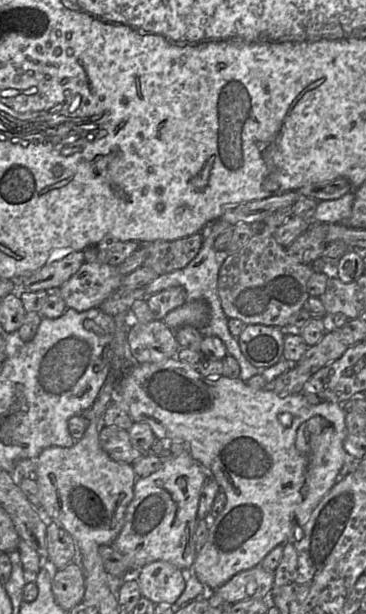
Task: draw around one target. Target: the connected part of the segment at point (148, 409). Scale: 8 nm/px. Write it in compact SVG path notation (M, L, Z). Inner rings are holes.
M176 357L169 358L162 363L137 363L132 365L120 379L113 401L124 409L134 422L147 423L157 439L179 439L185 441L193 460L199 463L208 475L217 481L226 495L226 503L223 510L217 517L210 519L207 540L203 547L199 549L191 569L208 592L218 589L236 574L259 566L271 550L278 545L285 545L291 534L294 534L305 523L317 504L336 484L339 479L339 472L348 459L343 446L346 437L343 404L328 401L311 404L302 393L280 396L273 391L253 389L240 378L229 378L223 375L220 377L204 377L197 369L192 368L189 364L180 361Z

